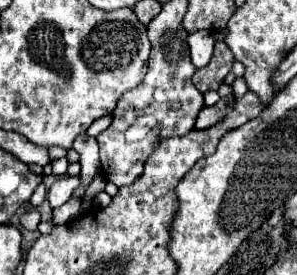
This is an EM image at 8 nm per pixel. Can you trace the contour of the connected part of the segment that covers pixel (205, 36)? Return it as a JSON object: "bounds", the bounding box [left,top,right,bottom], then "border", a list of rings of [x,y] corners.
{"bounds":[188,31,216,69],"border":[[[196,31],[188,35],[188,45],[190,45],[190,57],[192,63],[200,69],[204,65],[208,65],[210,57],[212,57],[212,49],[214,49],[216,37],[212,31]]]}

